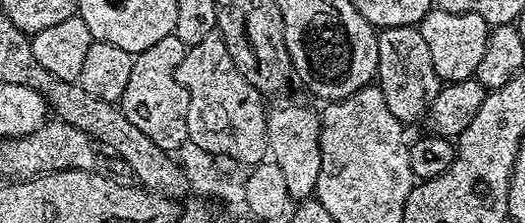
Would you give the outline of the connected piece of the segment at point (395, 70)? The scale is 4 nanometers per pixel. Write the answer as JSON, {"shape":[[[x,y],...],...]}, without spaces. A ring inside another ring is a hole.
{"shape":[[[411,24],[380,29],[377,45],[379,66],[375,84],[381,88],[391,114],[405,126],[410,126],[428,113],[431,102],[435,102],[443,87],[443,81],[435,74],[435,66],[431,66],[431,50],[420,27]]]}

